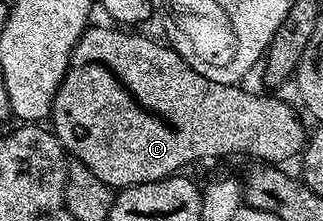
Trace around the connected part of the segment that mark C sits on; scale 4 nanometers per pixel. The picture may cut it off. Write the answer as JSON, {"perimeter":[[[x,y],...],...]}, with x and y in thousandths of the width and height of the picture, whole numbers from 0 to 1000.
{"perimeter":[[[279,113],[238,186],[235,217],[214,276],[214,303],[201,330],[201,357],[183,380],[176,430],[164,457],[164,507],[158,520],[158,584],[176,611],[176,638],[189,647],[204,701],[223,706],[235,729],[282,760],[319,833],[353,851],[384,851],[390,842],[427,842],[458,824],[489,824],[508,805],[533,805],[570,751],[585,751],[594,733],[622,733],[632,715],[697,715],[706,697],[786,697],[820,742],[882,742],[892,715],[916,719],[944,670],[950,638],[950,584],[938,557],[920,538],[920,516],[870,443],[830,443],[820,425],[780,425],[771,407],[743,407],[743,385],[693,389],[666,362],[641,362],[582,276],[573,285],[573,244],[536,222],[533,204],[508,186],[483,190],[474,172],[446,172],[437,154],[396,154],[396,131],[353,127],[337,118]]]}

